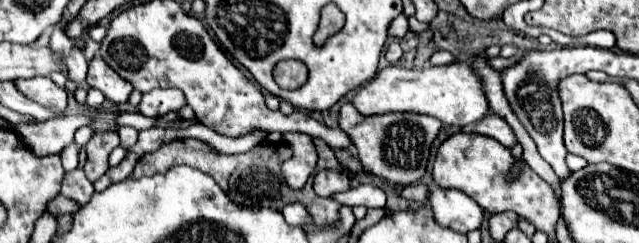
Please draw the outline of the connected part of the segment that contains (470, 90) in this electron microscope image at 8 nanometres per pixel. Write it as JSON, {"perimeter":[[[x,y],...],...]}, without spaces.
{"perimeter":[[[467,62],[427,66],[421,70],[407,70],[391,64],[379,70],[367,84],[363,84],[351,102],[361,114],[367,116],[385,112],[415,112],[435,116],[447,126],[467,126],[471,122],[483,120],[491,112],[483,82]]]}

